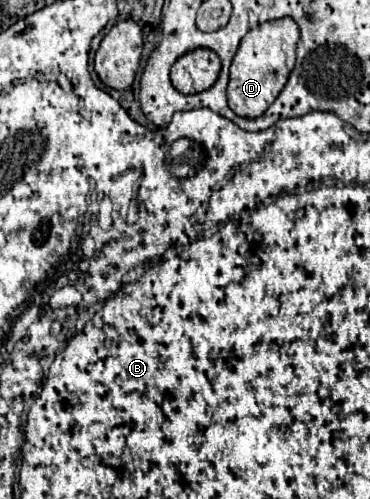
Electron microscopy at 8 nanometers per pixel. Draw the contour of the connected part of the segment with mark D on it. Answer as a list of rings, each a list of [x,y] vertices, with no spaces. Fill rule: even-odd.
[[[290,17],[260,23],[256,29],[244,35],[232,59],[228,83],[228,105],[236,115],[254,119],[260,117],[274,103],[278,93],[284,89],[290,71],[294,69],[298,39],[300,29]]]

